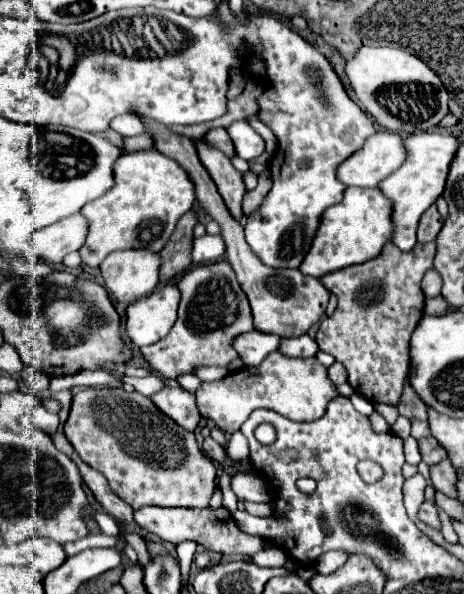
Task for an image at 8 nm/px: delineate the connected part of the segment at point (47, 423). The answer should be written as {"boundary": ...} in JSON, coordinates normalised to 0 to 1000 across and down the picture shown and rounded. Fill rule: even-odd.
{"boundary":[[[82,682],[82,685],[73,689],[69,709],[73,709],[78,719],[86,719],[86,722],[91,722],[95,729],[103,729],[103,732],[116,732],[129,714],[125,699],[112,695],[112,692],[103,692],[95,682]]]}

